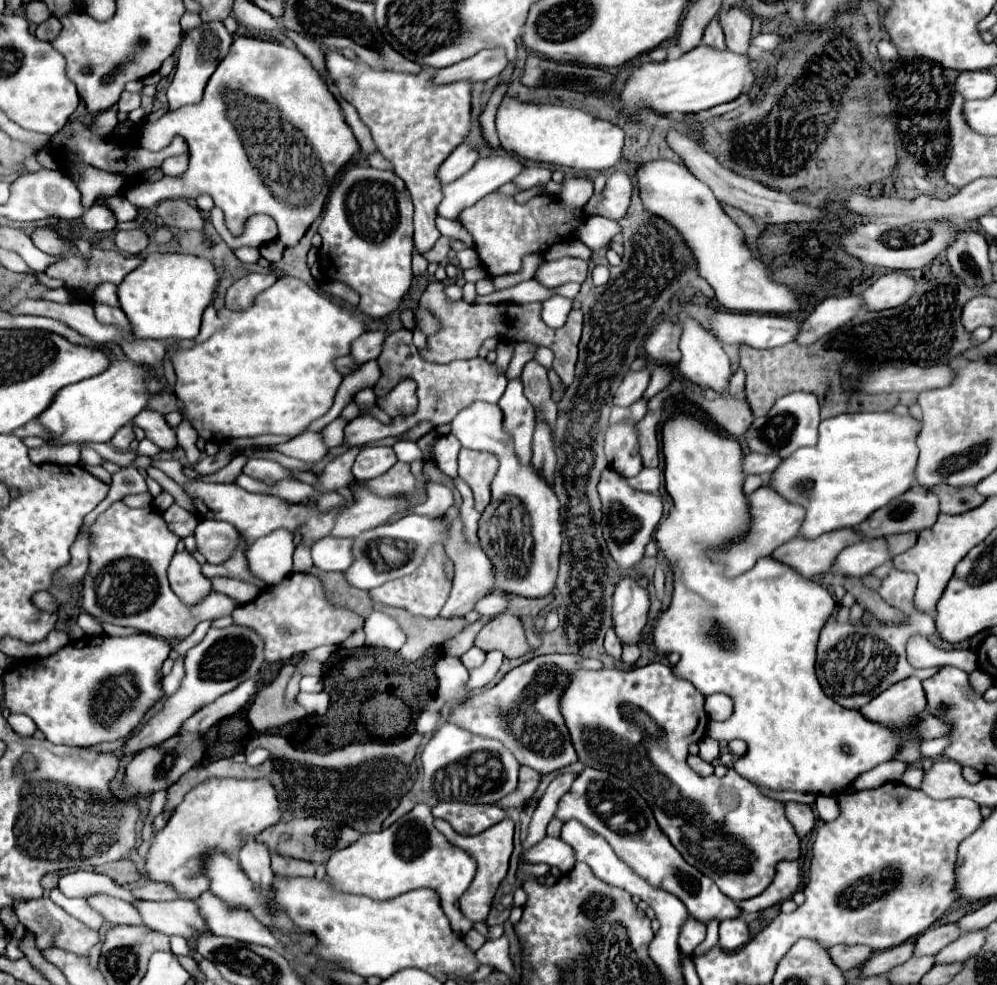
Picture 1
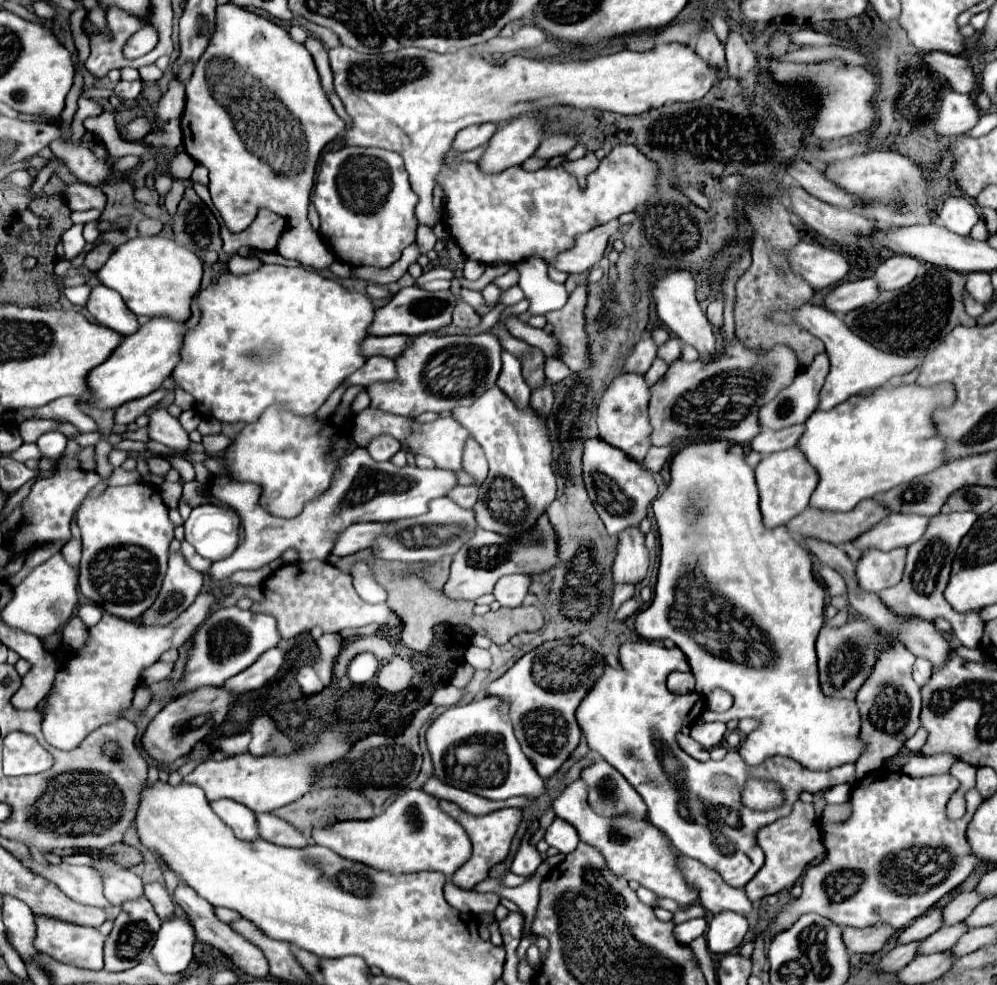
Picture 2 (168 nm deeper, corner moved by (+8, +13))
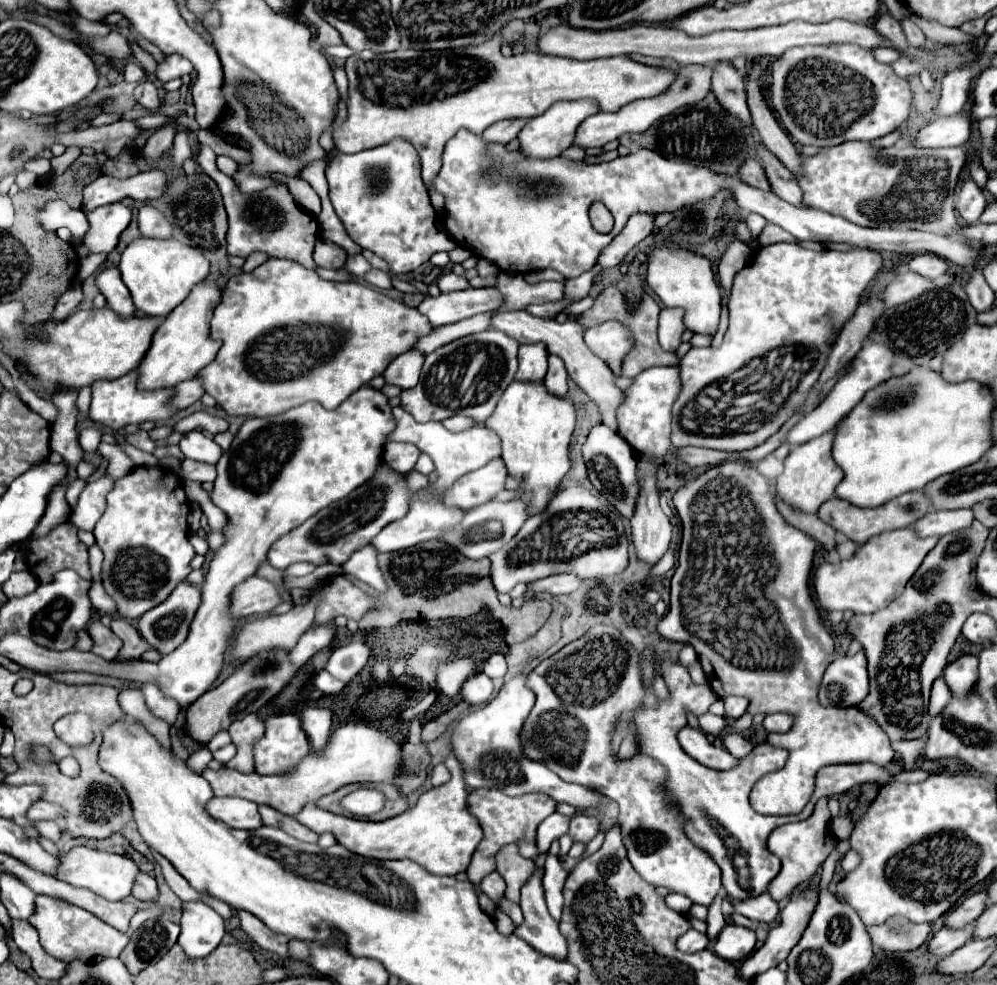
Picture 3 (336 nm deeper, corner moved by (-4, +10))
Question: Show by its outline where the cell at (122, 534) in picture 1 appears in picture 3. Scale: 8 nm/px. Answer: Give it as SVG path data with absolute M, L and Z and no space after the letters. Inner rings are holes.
M136 467L126 477L118 479L114 489L106 495L106 511L94 527L94 537L104 553L102 583L106 593L116 603L116 613L124 619L138 619L152 607L166 601L172 589L192 571L190 561L196 555L188 543L186 515L190 511L182 481L166 467Z

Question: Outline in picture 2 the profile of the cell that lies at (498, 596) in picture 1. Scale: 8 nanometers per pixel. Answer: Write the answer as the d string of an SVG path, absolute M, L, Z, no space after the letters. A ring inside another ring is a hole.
M510 574L510 576L504 576L504 578L500 578L496 582L494 596L500 602L500 606L516 608L516 606L522 604L524 596L528 594L530 584L532 584L530 576L526 576L526 574Z

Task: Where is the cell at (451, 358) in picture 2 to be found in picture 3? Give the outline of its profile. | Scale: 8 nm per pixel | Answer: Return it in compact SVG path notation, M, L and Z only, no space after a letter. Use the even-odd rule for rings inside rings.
M486 329L442 345L426 357L420 383L414 389L400 393L400 407L416 421L442 421L454 415L484 421L496 407L500 393L504 393L504 389L514 381L518 369L516 351L518 341L496 329Z

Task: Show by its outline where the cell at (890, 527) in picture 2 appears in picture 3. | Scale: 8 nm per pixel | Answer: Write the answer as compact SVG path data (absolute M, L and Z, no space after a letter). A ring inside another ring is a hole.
M956 509L956 511L934 511L928 513L926 517L918 519L912 529L918 537L942 537L952 531L966 529L974 521L970 509Z

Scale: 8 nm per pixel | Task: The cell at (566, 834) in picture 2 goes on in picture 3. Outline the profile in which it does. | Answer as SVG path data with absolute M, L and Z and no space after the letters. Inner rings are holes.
M574 815L572 821L570 821L568 835L572 837L574 843L588 843L600 831L598 825L600 825L600 821L596 817L590 817L590 815Z

